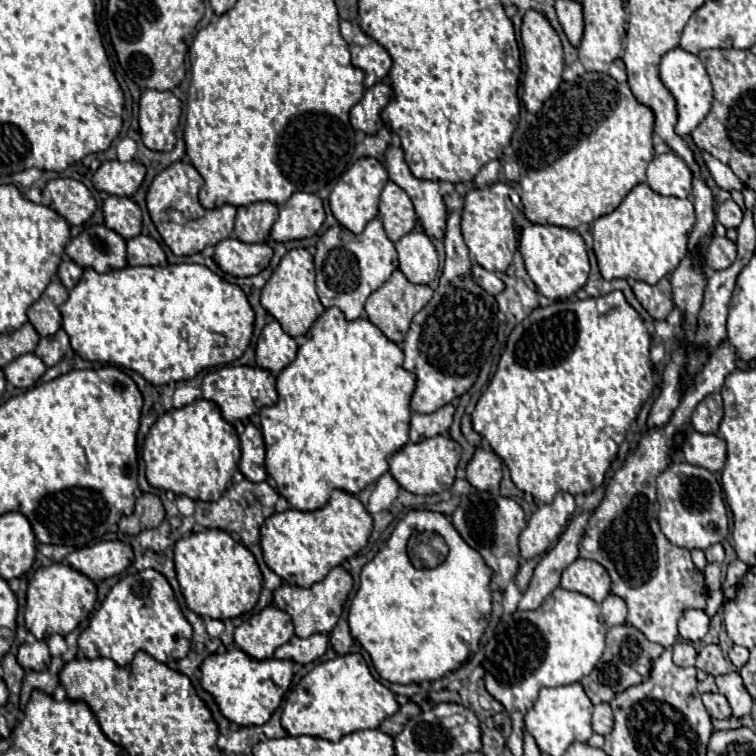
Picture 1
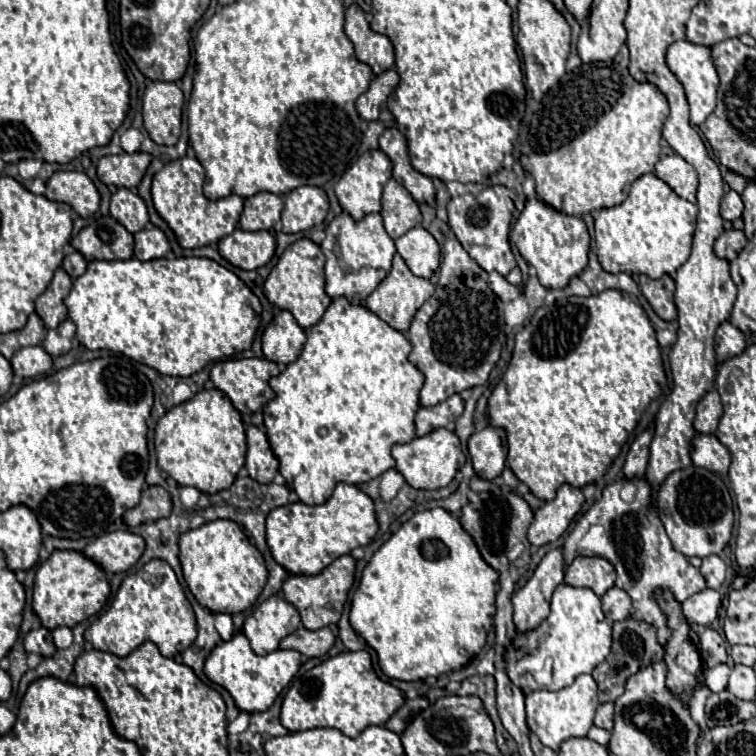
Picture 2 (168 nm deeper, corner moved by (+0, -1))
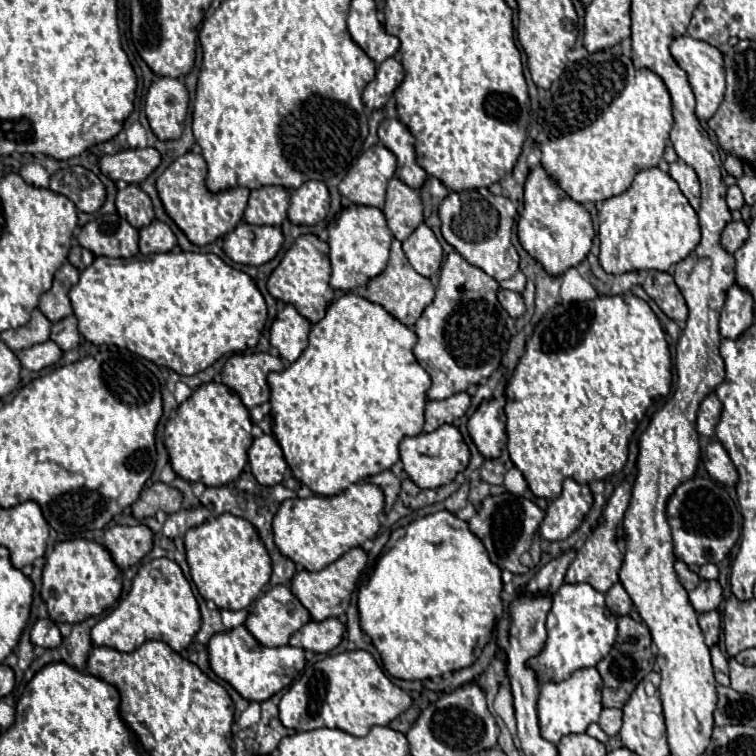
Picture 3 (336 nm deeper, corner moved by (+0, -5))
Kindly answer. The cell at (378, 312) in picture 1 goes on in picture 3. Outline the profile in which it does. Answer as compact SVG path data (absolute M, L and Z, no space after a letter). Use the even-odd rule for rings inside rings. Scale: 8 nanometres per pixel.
M392 241L392 249L390 249L390 261L388 267L384 269L382 275L374 277L368 281L364 297L376 305L382 305L392 317L396 317L400 323L404 323L406 327L414 327L416 319L422 315L422 311L432 303L434 299L434 285L430 283L428 277L418 275L412 265L408 263L400 241Z

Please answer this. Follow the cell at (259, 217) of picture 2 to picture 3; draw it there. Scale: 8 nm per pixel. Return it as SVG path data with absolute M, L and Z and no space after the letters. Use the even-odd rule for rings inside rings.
M260 187L250 193L244 221L250 225L280 227L286 219L288 193L284 187Z

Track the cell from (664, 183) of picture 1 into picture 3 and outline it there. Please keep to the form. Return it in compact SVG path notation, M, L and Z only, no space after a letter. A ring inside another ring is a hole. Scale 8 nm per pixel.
M678 159L678 161L670 163L668 173L680 185L680 191L690 201L690 205L698 211L700 209L700 183L698 183L698 177L696 177L694 169Z

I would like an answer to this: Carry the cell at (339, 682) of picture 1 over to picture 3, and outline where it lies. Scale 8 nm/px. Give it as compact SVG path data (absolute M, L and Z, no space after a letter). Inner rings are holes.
M346 651L328 655L308 667L298 681L282 695L278 705L280 721L288 729L308 731L318 727L340 729L354 737L364 737L374 725L388 725L410 707L412 699L394 685L368 651Z

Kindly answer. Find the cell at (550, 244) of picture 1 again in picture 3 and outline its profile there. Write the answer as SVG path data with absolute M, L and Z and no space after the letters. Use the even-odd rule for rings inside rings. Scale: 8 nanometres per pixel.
M542 167L530 171L524 185L524 211L518 219L518 241L536 259L544 271L552 277L562 275L570 267L582 263L592 247L594 227L590 213L584 205L572 201L546 173Z

